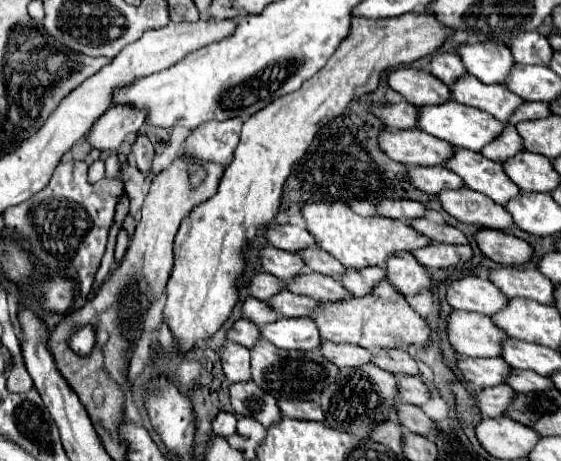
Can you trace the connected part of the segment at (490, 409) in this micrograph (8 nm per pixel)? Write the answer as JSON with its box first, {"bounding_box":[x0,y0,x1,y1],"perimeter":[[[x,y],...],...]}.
{"bounding_box":[475,384,515,418],"perimeter":[[[499,384],[497,388],[483,388],[477,392],[475,396],[475,408],[489,418],[497,418],[503,416],[507,404],[511,402],[511,398],[515,396],[513,388],[507,384]]]}

